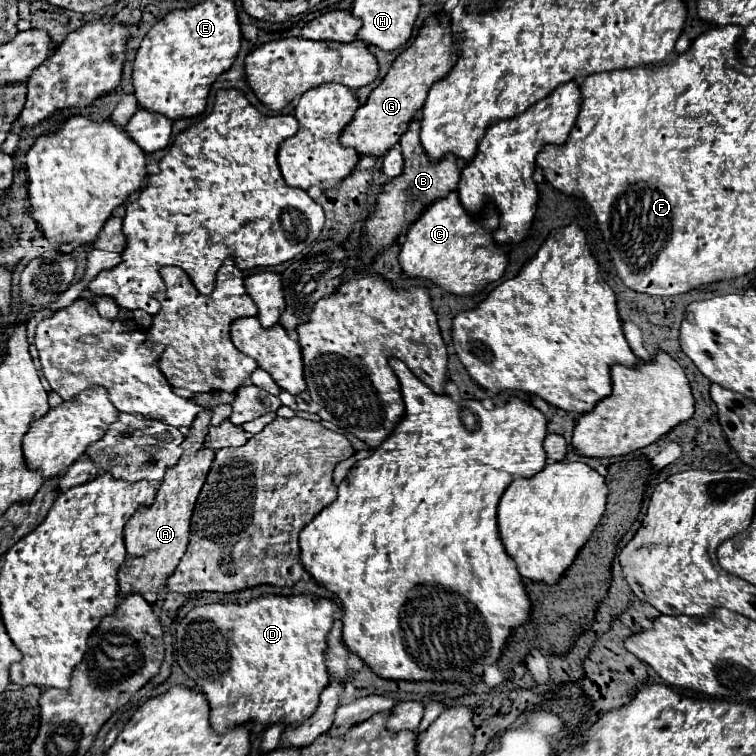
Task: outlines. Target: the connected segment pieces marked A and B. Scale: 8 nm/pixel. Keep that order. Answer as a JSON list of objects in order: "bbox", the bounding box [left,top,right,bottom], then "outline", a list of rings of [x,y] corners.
[{"bbox":[118,409,214,603],"outline":[[[204,409],[196,415],[190,433],[182,441],[182,457],[176,465],[168,467],[164,479],[158,485],[154,503],[148,507],[138,507],[136,515],[132,515],[124,527],[124,543],[126,543],[126,561],[118,571],[118,585],[122,595],[140,593],[146,601],[154,603],[158,587],[166,583],[166,577],[174,573],[176,563],[186,551],[190,539],[190,517],[192,507],[196,503],[198,491],[206,479],[206,473],[214,461],[214,453],[210,449],[202,449],[204,435],[210,425],[210,409]]]},{"bbox":[362,119,460,263],"outline":[[[412,119],[408,123],[406,133],[398,141],[402,147],[402,155],[404,155],[404,171],[402,171],[402,175],[390,179],[384,185],[384,191],[378,195],[376,211],[370,215],[370,219],[364,225],[364,235],[362,235],[364,263],[370,263],[372,257],[380,249],[390,247],[390,243],[394,243],[398,239],[402,229],[408,227],[428,203],[434,203],[436,199],[446,197],[450,191],[456,191],[456,183],[460,181],[458,159],[454,155],[444,155],[440,161],[430,161],[424,147],[420,145],[418,133],[420,133],[420,121]]]}]

